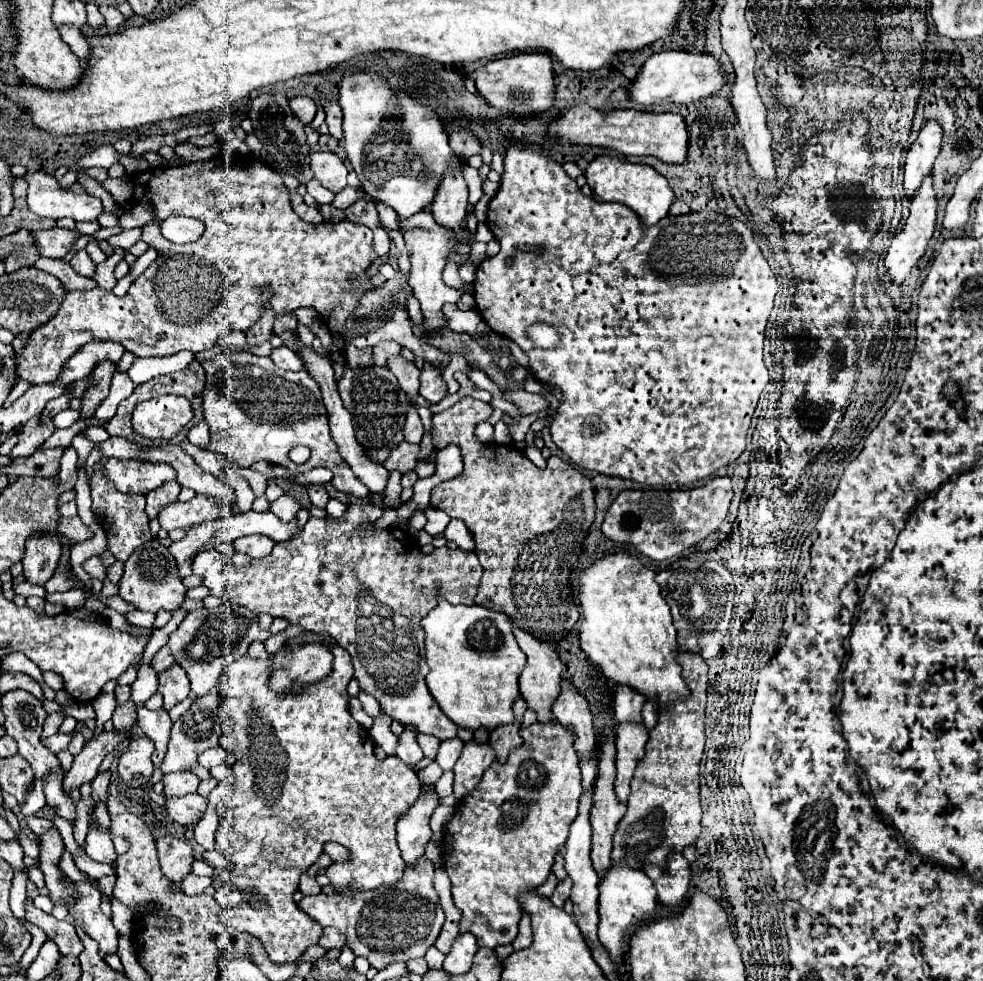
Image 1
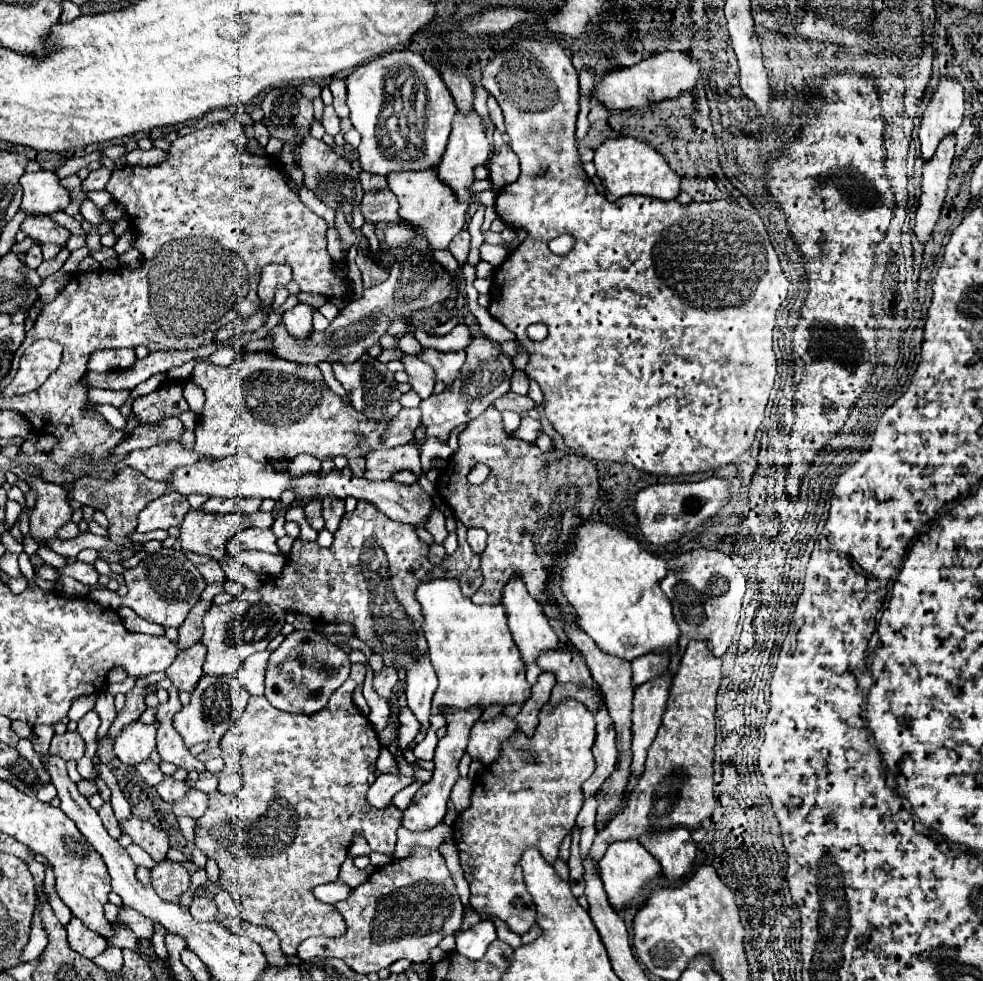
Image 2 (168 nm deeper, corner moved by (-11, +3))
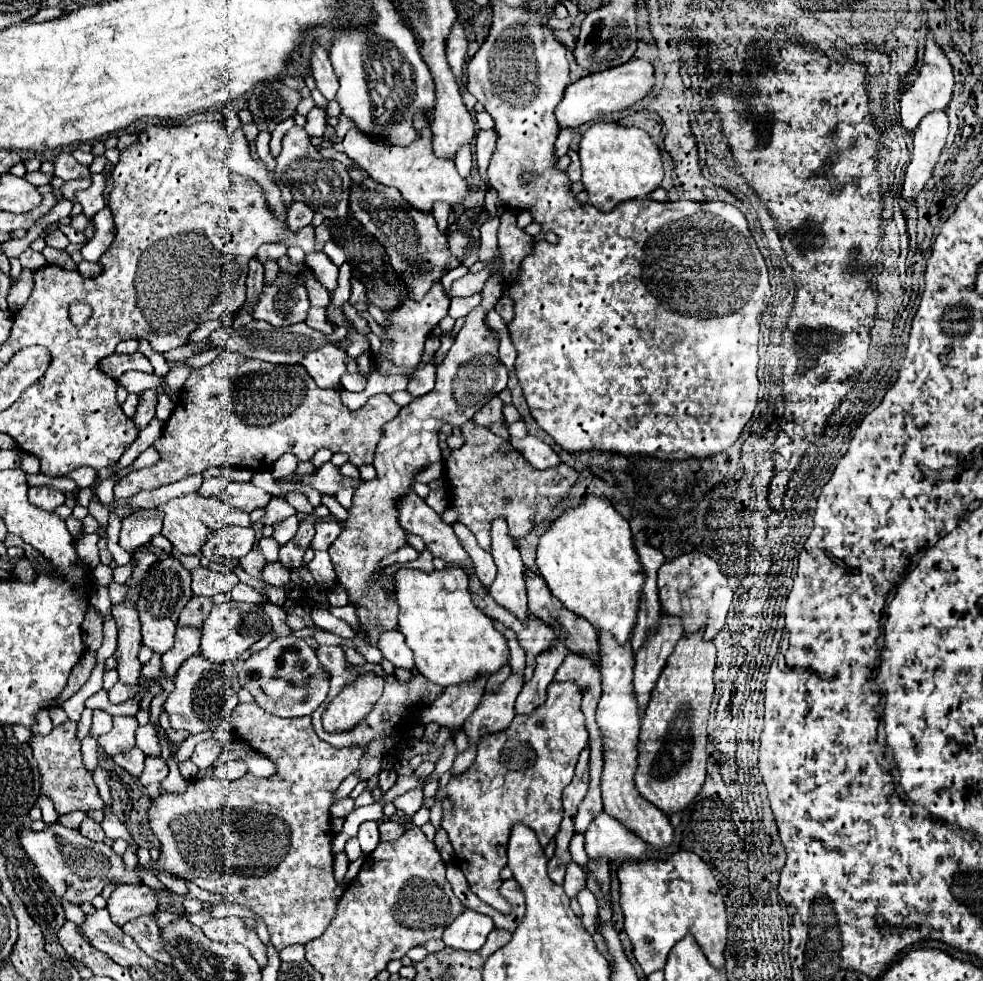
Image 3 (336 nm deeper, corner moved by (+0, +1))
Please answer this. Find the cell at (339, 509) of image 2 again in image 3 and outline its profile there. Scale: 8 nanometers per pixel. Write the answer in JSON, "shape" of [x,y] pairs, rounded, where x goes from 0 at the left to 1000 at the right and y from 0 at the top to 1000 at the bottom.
{"shape":[[[336,524],[336,526],[332,526],[332,528],[321,532],[321,544],[319,544],[315,555],[317,555],[319,561],[334,561],[334,557],[342,550],[344,544],[346,544],[346,534]]]}

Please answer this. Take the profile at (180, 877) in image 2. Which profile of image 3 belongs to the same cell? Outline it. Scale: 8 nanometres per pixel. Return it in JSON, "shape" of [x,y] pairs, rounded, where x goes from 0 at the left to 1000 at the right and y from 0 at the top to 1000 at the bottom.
{"shape":[[[146,899],[122,901],[110,915],[108,926],[114,934],[114,940],[118,944],[126,944],[130,938],[136,938],[138,934],[157,930],[161,926],[161,919],[161,911]]]}

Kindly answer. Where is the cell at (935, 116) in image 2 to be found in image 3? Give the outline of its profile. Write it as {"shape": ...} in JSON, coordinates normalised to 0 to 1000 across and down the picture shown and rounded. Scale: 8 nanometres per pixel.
{"shape":[[[944,37],[944,41],[942,41],[942,53],[940,53],[940,65],[936,69],[936,77],[916,98],[916,124],[918,124],[918,128],[928,137],[932,133],[932,126],[936,126],[936,122],[940,118],[944,118],[944,114],[962,112],[964,106],[966,106],[966,102],[968,102],[968,88],[970,88],[968,67],[964,63],[964,59],[960,57],[960,53],[954,49],[954,45],[948,41],[948,37]]]}

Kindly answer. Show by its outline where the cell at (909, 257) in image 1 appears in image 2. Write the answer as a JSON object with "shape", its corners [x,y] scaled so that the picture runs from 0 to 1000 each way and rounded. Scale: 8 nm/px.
{"shape":[[[963,137],[949,157],[947,163],[939,169],[937,183],[937,200],[931,216],[931,239],[937,247],[943,247],[949,230],[955,224],[955,216],[959,210],[959,202],[963,196],[963,183],[967,177],[967,165],[972,161],[972,137]]]}

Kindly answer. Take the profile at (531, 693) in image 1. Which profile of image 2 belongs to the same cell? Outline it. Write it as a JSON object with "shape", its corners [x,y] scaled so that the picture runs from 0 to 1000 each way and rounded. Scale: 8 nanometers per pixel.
{"shape":[[[522,585],[522,589],[514,595],[512,606],[510,606],[510,618],[516,624],[518,642],[520,642],[522,652],[524,652],[524,656],[526,656],[532,671],[546,671],[552,663],[567,661],[567,656],[569,656],[567,646],[558,638],[558,632],[552,626],[552,620],[548,620],[548,614],[538,606],[538,601],[532,595],[532,591],[528,589],[528,585]]]}

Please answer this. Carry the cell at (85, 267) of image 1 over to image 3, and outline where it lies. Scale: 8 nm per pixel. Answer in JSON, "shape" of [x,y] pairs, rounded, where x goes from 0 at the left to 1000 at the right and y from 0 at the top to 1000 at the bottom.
{"shape":[[[55,234],[55,236],[47,243],[47,249],[53,251],[53,253],[59,253],[59,255],[65,255],[71,247],[69,247],[69,243],[67,243],[61,234]]]}

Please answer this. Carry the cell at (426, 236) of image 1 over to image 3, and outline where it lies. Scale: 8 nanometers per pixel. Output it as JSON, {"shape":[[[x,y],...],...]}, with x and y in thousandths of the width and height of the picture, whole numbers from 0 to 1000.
{"shape":[[[427,116],[421,120],[423,133],[427,133],[427,141],[417,147],[417,149],[391,149],[389,145],[380,145],[366,133],[358,130],[352,135],[348,147],[350,147],[350,157],[364,165],[366,171],[370,171],[383,186],[391,190],[401,190],[407,194],[409,202],[423,214],[427,216],[439,216],[442,206],[456,206],[458,210],[468,208],[476,198],[478,190],[476,186],[464,175],[462,165],[444,161],[439,155],[439,135],[435,128],[435,122]]]}

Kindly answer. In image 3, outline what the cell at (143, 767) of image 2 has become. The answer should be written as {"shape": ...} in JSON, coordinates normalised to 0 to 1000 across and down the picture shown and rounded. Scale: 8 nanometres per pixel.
{"shape":[[[134,762],[130,767],[124,767],[124,769],[116,771],[116,777],[120,781],[124,781],[136,793],[140,793],[142,787],[146,785],[146,775],[149,775],[149,771],[146,771],[146,767],[142,762]]]}

